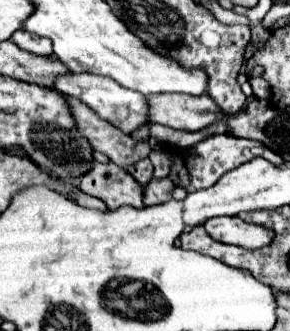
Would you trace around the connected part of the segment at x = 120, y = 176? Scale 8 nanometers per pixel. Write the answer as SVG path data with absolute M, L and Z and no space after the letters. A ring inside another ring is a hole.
M95 163L95 169L91 169L87 177L81 177L79 189L103 199L109 209L121 205L143 207L143 187L115 163Z

